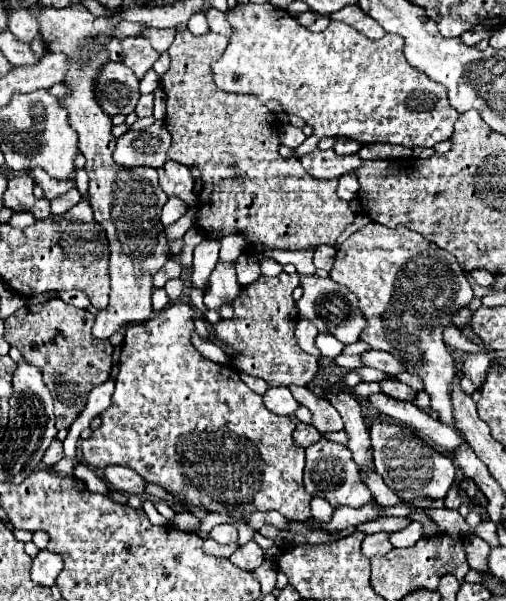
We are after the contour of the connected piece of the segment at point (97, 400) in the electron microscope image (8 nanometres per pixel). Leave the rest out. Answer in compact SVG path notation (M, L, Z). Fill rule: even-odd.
M109 379L107 383L97 385L95 389L89 391L87 403L85 403L83 411L81 411L79 417L73 421L73 425L69 427L69 435L67 435L67 439L63 441L63 445L65 445L65 457L75 457L75 449L77 449L77 441L79 441L81 431L89 427L89 423L91 423L93 417L101 415L101 411L105 411L105 409L109 407L113 389L115 389L115 383Z

